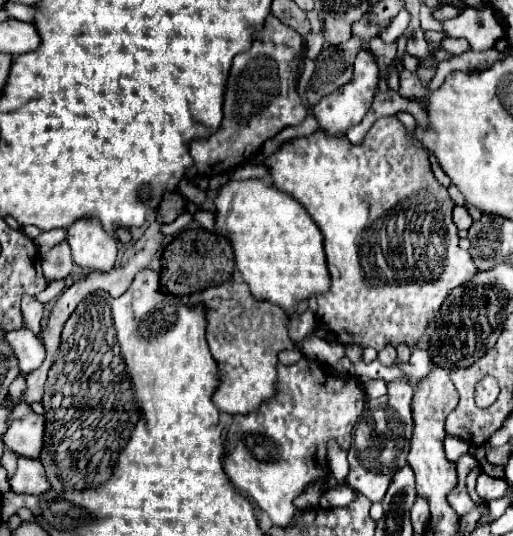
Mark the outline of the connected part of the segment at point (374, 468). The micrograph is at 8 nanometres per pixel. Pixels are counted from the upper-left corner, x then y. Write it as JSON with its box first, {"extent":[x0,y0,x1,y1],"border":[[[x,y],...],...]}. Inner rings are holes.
{"extent":[344,378,412,502],"border":[[[402,378],[388,382],[388,394],[384,398],[370,400],[360,416],[360,422],[354,428],[352,446],[348,450],[350,472],[344,484],[362,492],[372,502],[382,502],[392,476],[396,470],[406,466],[408,440],[412,436],[412,392],[412,386]]]}

